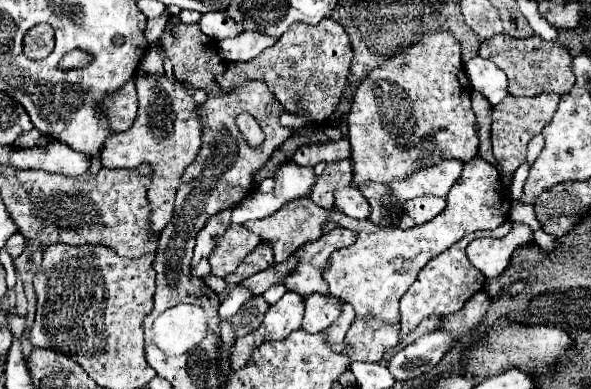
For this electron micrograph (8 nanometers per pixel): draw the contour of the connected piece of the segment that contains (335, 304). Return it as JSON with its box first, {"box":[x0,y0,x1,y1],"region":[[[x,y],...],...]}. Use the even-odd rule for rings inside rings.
{"box":[302,294,342,334],"region":[[[312,294],[304,300],[304,304],[306,304],[306,312],[302,318],[302,330],[316,334],[316,332],[322,332],[326,326],[330,326],[340,316],[342,300],[334,296]]]}

